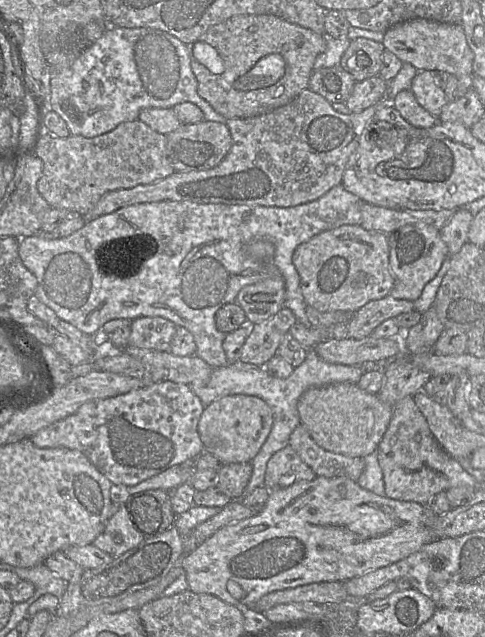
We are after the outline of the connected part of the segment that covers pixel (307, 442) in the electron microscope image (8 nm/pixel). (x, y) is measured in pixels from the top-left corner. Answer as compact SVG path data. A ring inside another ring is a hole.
M299 424L292 431L288 445L316 476L345 477L356 482L365 466L361 457L348 457L320 447L303 424Z

